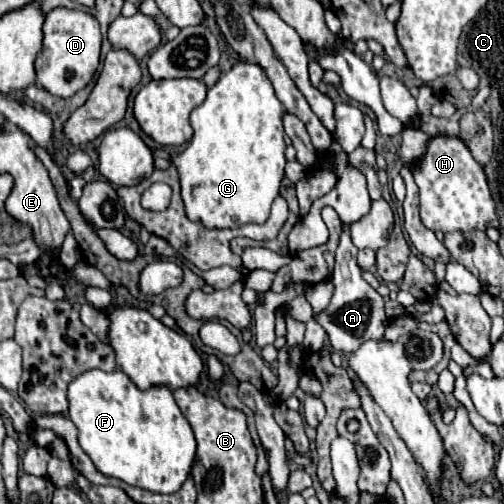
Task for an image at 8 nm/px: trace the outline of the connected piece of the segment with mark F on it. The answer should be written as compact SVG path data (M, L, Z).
M99 369L85 371L69 385L69 417L79 431L79 445L89 455L99 473L107 477L117 477L133 487L147 489L151 493L177 493L189 477L189 469L195 457L195 435L187 419L181 415L173 393L167 387L137 389L135 383L123 373L105 373Z

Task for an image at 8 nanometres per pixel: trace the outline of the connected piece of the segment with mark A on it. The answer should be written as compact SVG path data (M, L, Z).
M343 225L343 233L341 233L341 243L339 249L335 253L335 271L331 275L331 281L335 283L335 293L331 297L331 303L325 311L319 313L319 317L315 317L321 327L325 329L325 333L329 335L329 343L335 351L343 351L343 353L353 353L361 343L365 343L367 339L381 339L383 331L385 331L385 301L383 297L363 279L361 275L361 267L355 261L357 249L349 239L349 227Z

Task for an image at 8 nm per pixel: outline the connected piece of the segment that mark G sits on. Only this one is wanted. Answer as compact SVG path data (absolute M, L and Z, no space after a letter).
M235 63L231 67L231 71L227 73L221 73L219 81L207 91L207 99L197 107L193 109L191 113L191 127L195 131L193 139L189 141L187 149L181 151L181 153L169 153L163 149L155 150L155 154L158 157L165 158L167 161L171 161L171 165L177 167L179 175L181 175L181 197L183 197L183 203L185 203L185 213L191 221L199 221L201 225L207 225L207 229L233 229L233 227L241 227L241 225L247 225L247 223L263 223L267 221L269 217L269 207L273 203L273 199L279 195L279 185L281 185L281 179L283 179L283 169L285 169L285 143L283 143L283 123L281 123L281 115L283 115L283 105L281 101L275 97L275 91L271 87L271 81L265 77L263 69L259 65L249 65L249 63Z

